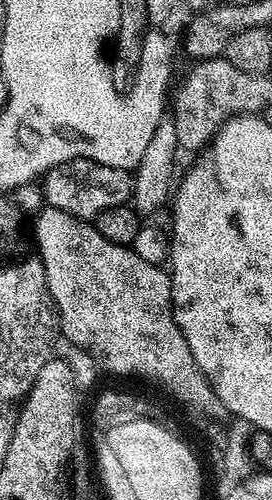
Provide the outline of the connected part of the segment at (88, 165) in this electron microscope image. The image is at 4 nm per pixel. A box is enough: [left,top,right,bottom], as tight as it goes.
[39,160,133,221]

